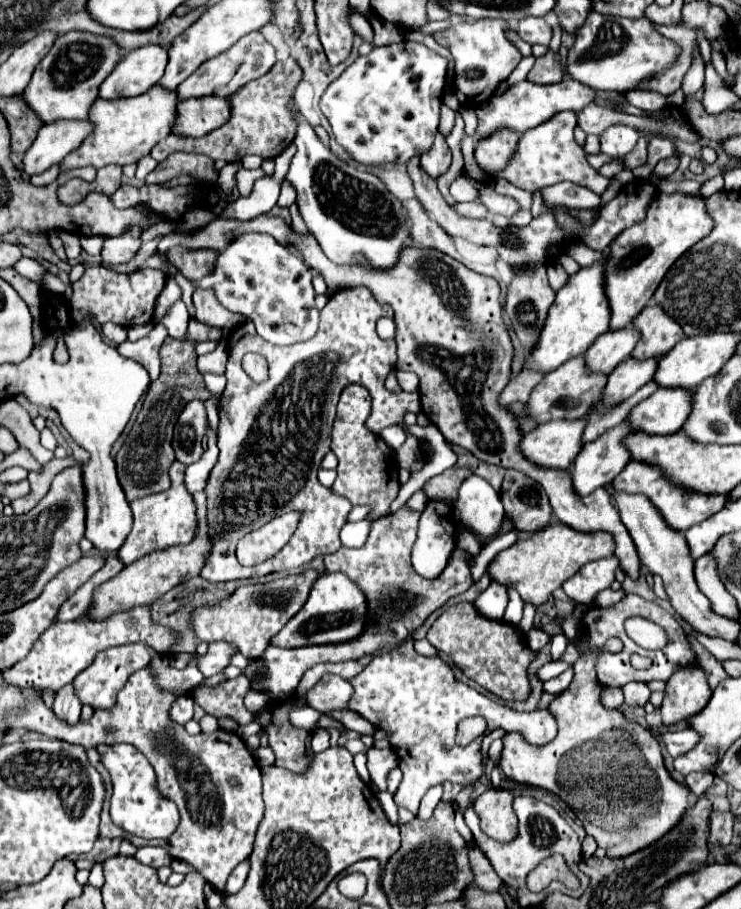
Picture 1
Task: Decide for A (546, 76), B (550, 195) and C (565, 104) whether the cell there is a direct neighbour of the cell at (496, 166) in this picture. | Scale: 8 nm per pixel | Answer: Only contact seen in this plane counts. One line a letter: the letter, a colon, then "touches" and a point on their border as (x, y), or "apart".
A: apart
B: apart
C: touches (499, 129)

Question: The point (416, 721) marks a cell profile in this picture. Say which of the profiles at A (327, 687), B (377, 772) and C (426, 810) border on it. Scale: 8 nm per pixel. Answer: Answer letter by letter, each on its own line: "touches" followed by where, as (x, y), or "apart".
A: touches (353, 693)
B: touches (396, 755)
C: touches (424, 794)

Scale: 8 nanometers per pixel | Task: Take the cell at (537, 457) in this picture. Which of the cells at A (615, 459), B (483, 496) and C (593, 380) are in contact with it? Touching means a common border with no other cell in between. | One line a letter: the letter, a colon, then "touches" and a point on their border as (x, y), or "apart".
A: touches (576, 456)
B: apart
C: touches (561, 419)

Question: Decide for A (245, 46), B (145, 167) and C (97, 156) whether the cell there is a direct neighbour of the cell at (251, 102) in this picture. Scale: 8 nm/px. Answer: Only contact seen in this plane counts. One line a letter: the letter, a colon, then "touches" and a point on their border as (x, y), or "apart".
A: touches (254, 79)
B: touches (153, 158)
C: touches (159, 142)

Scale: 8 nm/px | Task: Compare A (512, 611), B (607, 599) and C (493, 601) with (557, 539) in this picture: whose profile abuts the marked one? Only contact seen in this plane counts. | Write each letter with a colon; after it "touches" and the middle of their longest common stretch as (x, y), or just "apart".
A: touches (518, 594)
B: apart
C: touches (500, 584)

